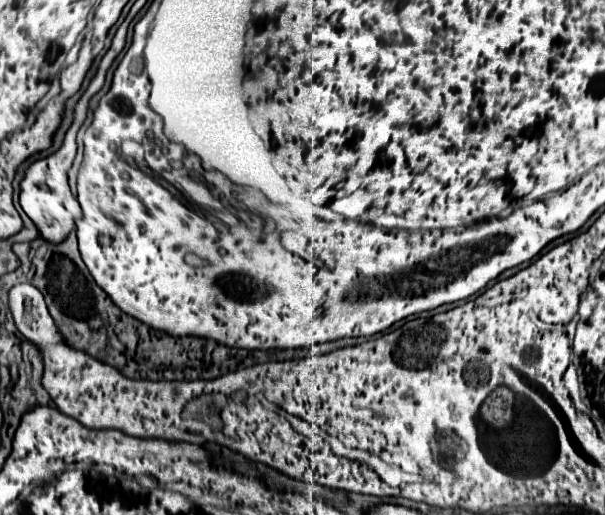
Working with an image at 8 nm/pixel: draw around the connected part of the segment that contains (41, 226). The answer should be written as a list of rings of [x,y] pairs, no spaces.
[[[126,19],[126,21],[118,27],[118,31],[116,31],[116,35],[114,35],[114,39],[112,39],[112,45],[110,45],[110,49],[108,49],[108,53],[102,57],[102,61],[100,61],[100,65],[98,65],[98,71],[96,71],[94,79],[90,81],[90,85],[88,85],[88,89],[84,91],[84,95],[80,97],[80,101],[76,103],[74,119],[72,119],[70,129],[66,131],[66,137],[64,137],[62,147],[60,147],[56,153],[44,157],[44,159],[34,161],[34,163],[28,167],[26,177],[24,177],[22,185],[20,185],[20,189],[22,189],[22,191],[20,191],[20,205],[22,205],[22,209],[24,209],[26,215],[36,223],[40,235],[42,235],[44,239],[48,239],[50,243],[60,243],[62,239],[66,239],[68,233],[70,233],[70,229],[74,229],[76,217],[82,215],[80,203],[76,201],[76,197],[72,195],[70,185],[68,185],[68,169],[72,167],[72,161],[74,161],[74,157],[76,157],[76,133],[78,133],[78,129],[80,129],[80,125],[82,125],[82,121],[84,121],[84,117],[86,117],[88,101],[102,89],[108,67],[112,65],[112,61],[114,61],[114,59],[120,55],[120,51],[124,49],[124,37],[126,37],[126,27],[128,27],[128,23],[130,23],[130,19]]]

